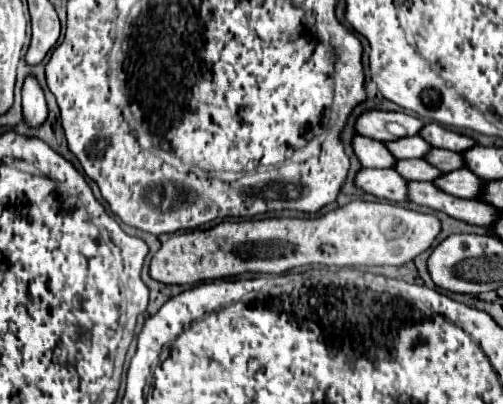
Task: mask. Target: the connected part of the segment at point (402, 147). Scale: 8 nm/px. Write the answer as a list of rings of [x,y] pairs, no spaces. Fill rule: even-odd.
[[[412,136],[412,138],[400,138],[396,142],[386,142],[388,150],[404,160],[404,158],[424,158],[424,154],[428,154],[428,150],[432,148],[428,142],[424,142],[420,136]]]

